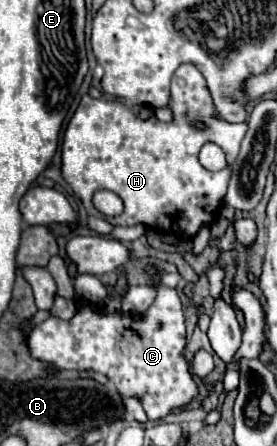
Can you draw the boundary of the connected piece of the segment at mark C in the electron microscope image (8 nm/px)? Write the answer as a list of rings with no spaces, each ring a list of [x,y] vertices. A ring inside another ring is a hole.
[[[158,287],[156,301],[144,313],[142,323],[132,315],[106,315],[92,305],[86,305],[72,317],[72,321],[62,321],[50,315],[36,325],[28,337],[28,347],[34,359],[54,363],[58,369],[104,373],[118,387],[120,395],[136,395],[142,399],[148,419],[162,419],[172,409],[188,405],[198,391],[188,361],[182,355],[186,345],[184,335],[186,325],[178,291]]]

